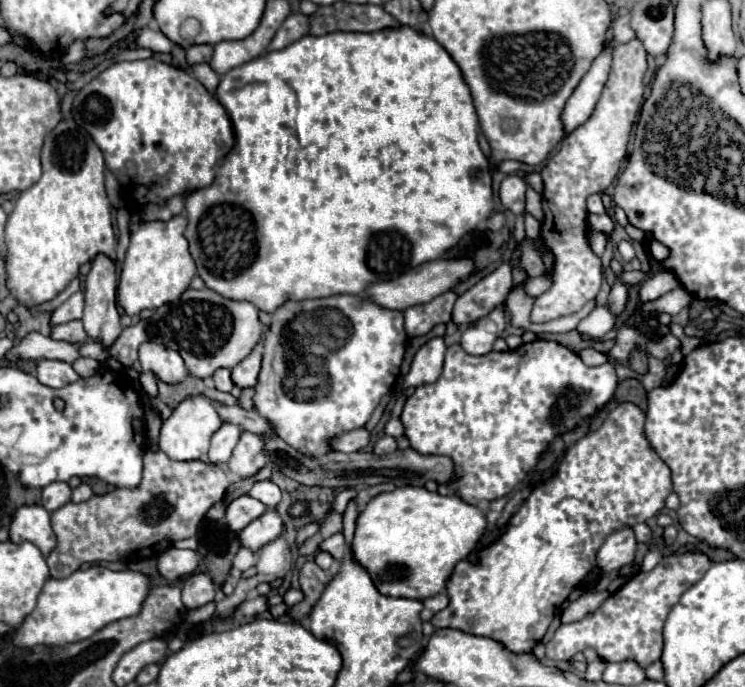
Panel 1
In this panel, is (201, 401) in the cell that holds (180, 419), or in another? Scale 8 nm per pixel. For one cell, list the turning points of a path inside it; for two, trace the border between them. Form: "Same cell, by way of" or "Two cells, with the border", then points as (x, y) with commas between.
Same cell, by way of (193, 415)

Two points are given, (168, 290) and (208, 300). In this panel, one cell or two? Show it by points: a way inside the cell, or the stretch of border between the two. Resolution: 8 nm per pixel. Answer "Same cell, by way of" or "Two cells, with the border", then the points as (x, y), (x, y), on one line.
Two cells, with the border (153, 310), (177, 301), (180, 295), (183, 295), (184, 291), (187, 291), (189, 288)

